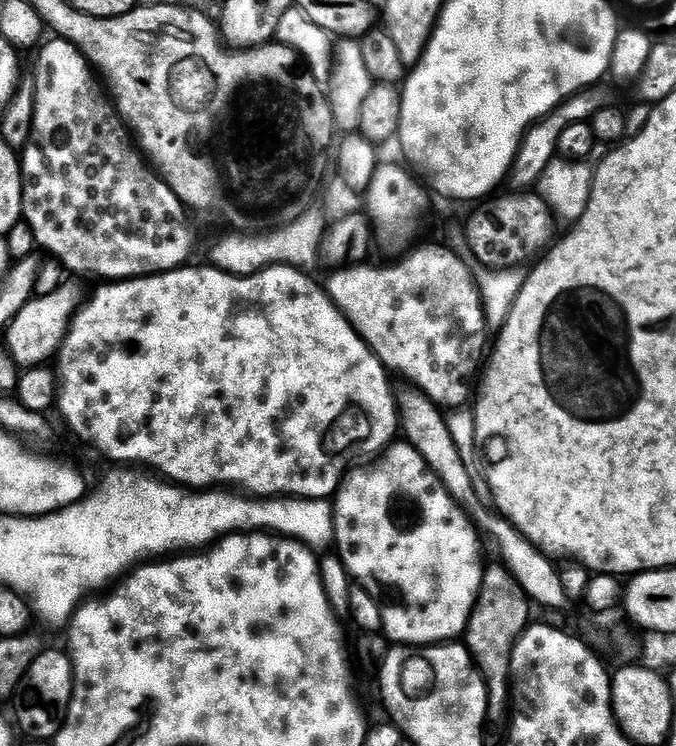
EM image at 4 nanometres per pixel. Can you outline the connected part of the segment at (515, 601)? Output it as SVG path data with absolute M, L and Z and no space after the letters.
M489 563L484 570L482 586L476 599L476 605L468 619L466 633L466 647L476 661L476 669L484 678L488 688L488 719L487 723L500 724L510 716L510 681L512 678L512 655L514 646L519 642L524 631L530 626L528 615L533 605L522 586L510 574L510 570L503 563Z

